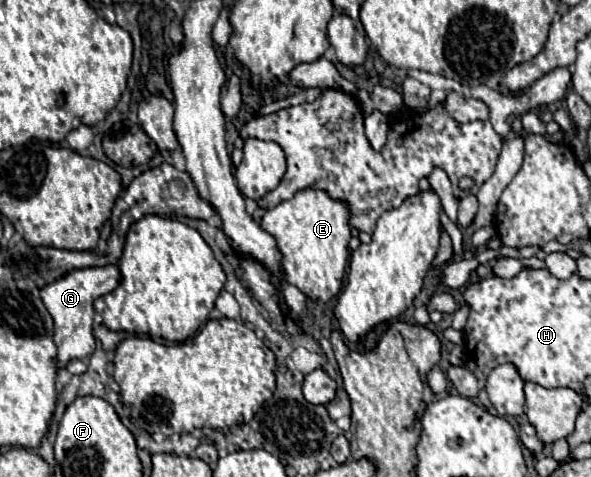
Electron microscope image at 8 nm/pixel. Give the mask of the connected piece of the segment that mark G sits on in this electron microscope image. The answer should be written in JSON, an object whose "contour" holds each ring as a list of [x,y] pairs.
{"contour":[[[103,265],[103,267],[73,269],[41,289],[41,299],[47,305],[53,321],[55,321],[55,345],[57,345],[59,369],[65,367],[71,359],[87,359],[87,353],[91,353],[91,349],[95,349],[93,301],[97,297],[113,291],[119,283],[121,283],[119,267],[117,265]]]}

